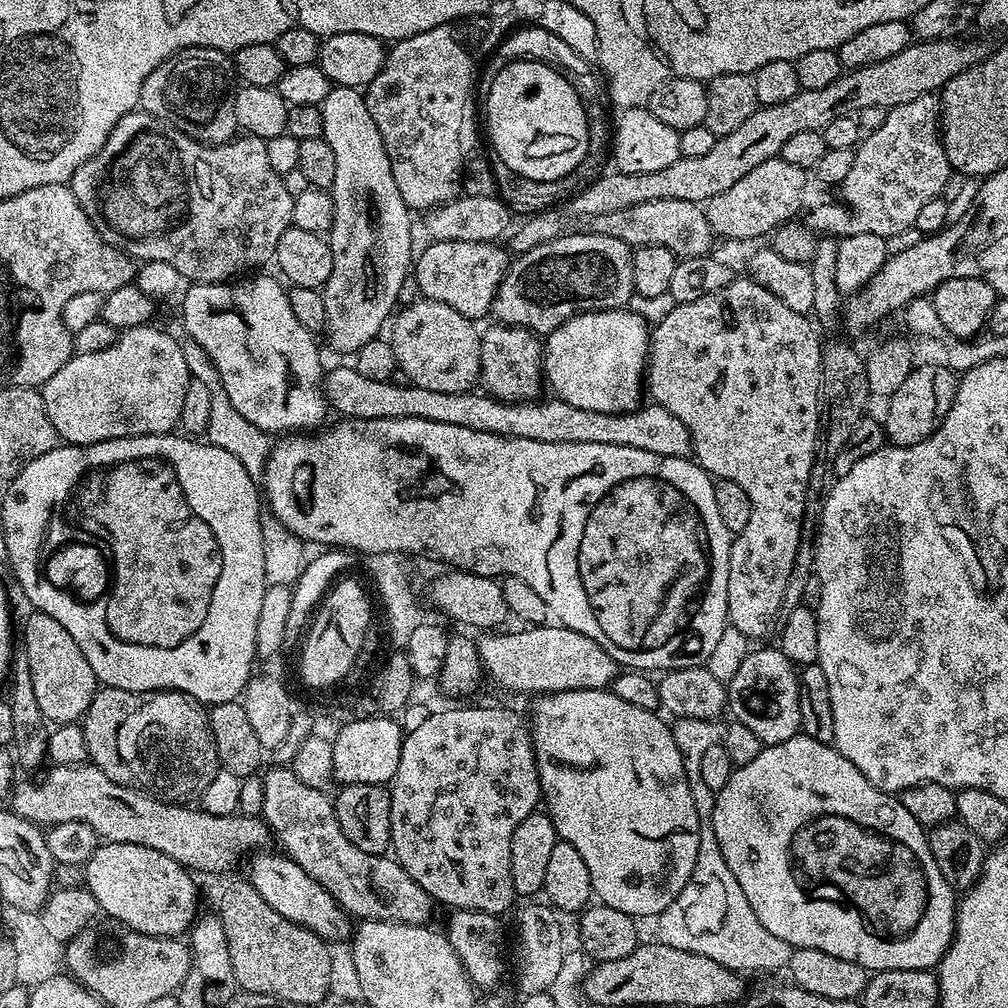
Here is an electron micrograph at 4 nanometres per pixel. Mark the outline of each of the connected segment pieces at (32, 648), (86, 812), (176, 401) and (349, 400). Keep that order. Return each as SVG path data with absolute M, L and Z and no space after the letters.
M29 611L24 620L24 644L22 651L26 654L30 666L30 682L34 685L34 694L38 697L38 710L42 710L49 725L77 723L96 697L98 681L86 654L78 650L78 642L70 638L64 629L50 614Z
M58 764L49 767L49 772L41 780L24 780L15 785L10 793L12 811L37 826L51 826L62 822L86 822L101 841L109 844L133 844L134 846L150 846L150 850L158 850L166 854L166 858L174 858L182 867L199 872L224 872L231 864L245 859L249 854L269 847L270 833L268 825L258 816L215 816L206 814L196 806L170 804L146 796L143 792L135 792L132 788L118 786L102 774L95 764Z
M146 323L137 328L123 329L117 335L116 341L106 350L98 350L98 354L82 354L81 356L73 354L66 362L66 366L62 366L62 370L58 370L58 374L54 374L54 378L50 378L42 386L46 414L50 414L50 422L54 422L56 435L63 443L93 444L94 442L106 442L114 438L126 438L127 436L163 436L171 433L179 425L183 395L190 379L186 358L184 357L184 344L181 341L176 341L170 333L163 332L160 328L152 327L151 323Z
M355 366L329 367L325 371L322 387L329 409L333 413L340 412L336 414L341 417L353 420L426 418L426 422L446 422L449 426L466 426L466 430L478 430L510 438L530 438L534 442L598 442L610 446L634 446L638 450L650 450L650 454L662 454L666 458L683 460L693 455L692 439L686 422L682 422L678 414L670 414L670 410L655 402L645 403L633 412L618 414L582 410L559 398L540 398L535 402L505 402L476 390L443 392L426 390L410 383L406 386L394 386L391 380L374 382L374 378L362 378Z

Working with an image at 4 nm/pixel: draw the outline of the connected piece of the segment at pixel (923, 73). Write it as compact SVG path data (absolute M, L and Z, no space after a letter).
M941 38L913 42L909 48L902 50L902 54L894 54L894 58L886 58L886 62L874 62L865 68L853 68L845 71L844 75L838 78L838 82L830 82L830 86L825 86L823 90L802 90L786 102L757 107L756 112L750 114L750 118L746 118L746 122L742 122L742 126L738 126L738 130L716 139L714 146L706 154L697 157L681 155L678 162L673 162L671 166L665 166L662 170L653 170L650 174L626 174L615 170L601 174L592 185L573 196L571 200L565 200L564 203L557 204L555 208L547 208L545 212L521 219L520 225L517 223L510 232L510 237L512 236L511 251L516 254L529 252L534 250L534 246L542 246L546 242L557 240L559 236L565 235L571 229L568 227L574 220L583 221L594 214L610 214L610 210L626 210L626 206L638 206L638 202L658 202L662 198L678 198L703 205L710 198L714 198L714 194L722 194L722 190L730 190L730 186L734 186L734 182L738 182L738 178L742 178L742 174L750 174L750 170L754 170L754 166L762 166L762 162L779 156L782 145L792 135L802 134L802 130L818 132L830 122L834 122L836 116L861 114L860 112L866 111L867 108L887 110L894 106L902 106L902 102L914 102L914 98L922 98L922 94L939 93L944 84L950 82L950 78L962 74L962 70L966 70L972 64L977 64L986 55L986 48L983 48L976 40L952 39Z

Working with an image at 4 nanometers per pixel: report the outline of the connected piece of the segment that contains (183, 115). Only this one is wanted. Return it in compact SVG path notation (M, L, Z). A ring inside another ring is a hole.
M217 48L185 50L163 60L142 82L139 111L150 114L200 144L227 144L237 135L234 98L238 87L232 56Z

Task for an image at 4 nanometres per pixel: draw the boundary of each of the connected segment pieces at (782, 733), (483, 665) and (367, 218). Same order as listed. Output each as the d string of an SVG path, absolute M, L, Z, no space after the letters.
M779 647L749 651L746 662L738 666L738 674L727 681L727 711L735 723L747 726L758 734L764 745L786 742L800 732L800 677L793 664Z
M552 622L521 629L521 632L484 634L478 640L478 664L483 675L485 672L498 687L508 692L551 694L566 690L607 689L617 674L616 660L610 658L610 654L602 650L598 642L594 642L594 638L586 638L586 634L578 634L578 630L570 630Z
M333 87L332 93L324 99L319 109L324 127L323 137L326 142L330 142L330 150L334 150L334 162L337 165L330 189L334 206L332 231L327 237L332 248L332 273L322 289L322 328L325 333L328 331L328 344L334 351L355 354L363 344L381 335L380 327L383 324L385 327L386 321L397 307L403 279L410 275L414 264L413 213L406 206L406 202L402 202L402 194L398 194L382 134L378 134L378 126L374 126L374 118L370 118L363 91L358 88Z

